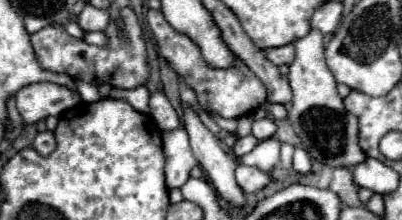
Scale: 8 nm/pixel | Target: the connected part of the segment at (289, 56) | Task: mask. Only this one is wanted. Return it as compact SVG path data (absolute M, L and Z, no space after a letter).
M286 44L286 46L280 46L280 48L268 48L268 50L262 50L262 52L276 66L290 64L294 60L294 46L292 44Z

